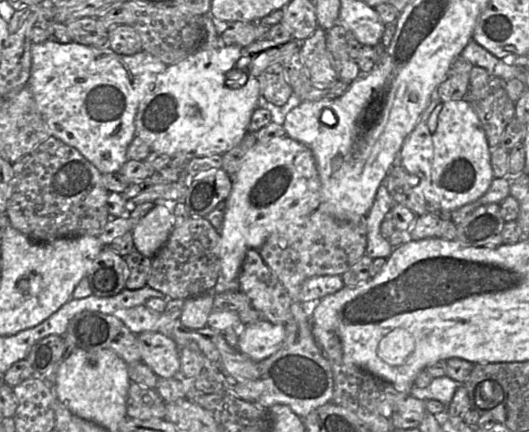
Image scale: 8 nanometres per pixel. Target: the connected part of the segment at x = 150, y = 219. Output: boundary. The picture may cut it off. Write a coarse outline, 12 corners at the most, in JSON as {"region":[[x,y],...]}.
{"region":[[155,204],[132,228],[152,259],[174,228],[172,204]]}

